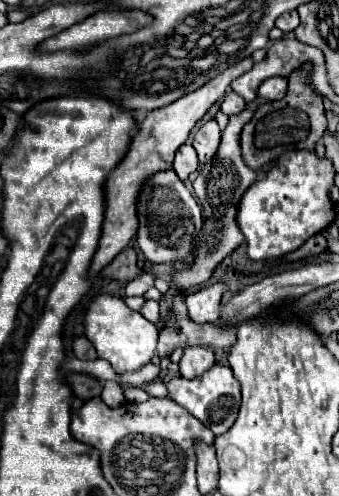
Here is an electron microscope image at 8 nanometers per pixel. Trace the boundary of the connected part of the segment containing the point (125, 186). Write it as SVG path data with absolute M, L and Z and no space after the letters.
M244 58L236 66L224 70L214 80L206 82L196 92L190 92L190 94L182 96L180 100L176 100L174 104L168 104L166 108L158 108L158 110L146 114L144 122L140 124L140 132L132 140L132 150L128 148L128 154L124 156L124 160L118 164L118 168L114 168L110 172L110 176L106 180L106 218L104 218L104 228L102 228L100 244L98 244L98 250L96 250L94 260L92 260L90 276L98 274L138 234L136 204L138 204L138 190L142 188L142 184L150 176L154 176L156 172L172 168L174 152L188 140L188 134L194 128L194 124L208 112L208 108L216 100L220 100L226 94L226 88L230 86L230 82L236 80L238 76L242 76L244 72L248 72L250 68L252 68L252 60Z

